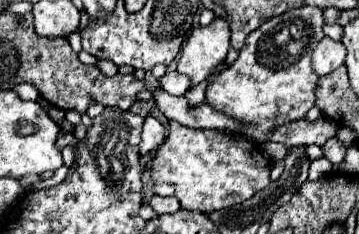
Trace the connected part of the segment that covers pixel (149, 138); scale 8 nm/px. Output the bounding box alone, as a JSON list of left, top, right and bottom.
[140,116,166,156]

